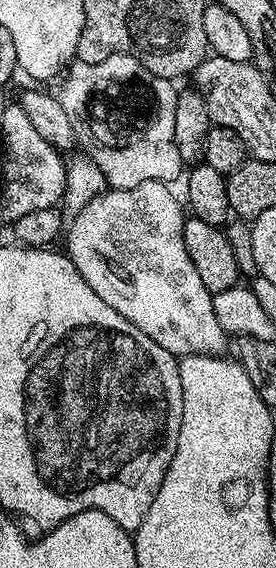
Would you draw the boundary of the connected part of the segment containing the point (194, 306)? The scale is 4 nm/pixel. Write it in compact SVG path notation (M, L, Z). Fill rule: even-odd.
M149 180L135 185L134 188L123 190L106 189L102 191L89 204L76 212L72 216L73 220L70 223L68 220L67 230L63 235L63 244L65 243L63 251L75 265L75 269L79 269L83 281L87 281L87 285L91 285L91 289L95 289L95 293L99 293L99 297L103 297L103 301L107 301L107 305L111 305L111 309L115 309L115 313L127 317L127 321L131 321L131 325L143 329L143 333L147 333L147 337L151 337L151 341L155 341L155 345L163 345L163 349L167 349L167 353L178 357L186 355L221 355L224 352L223 349L225 342L227 342L227 336L215 317L213 295L207 289L207 285L203 285L203 281L199 278L199 273L195 273L195 265L191 265L191 257L185 248L183 229L185 228L187 215L183 210L182 200L178 196L177 200L168 190L170 188L166 184Z

